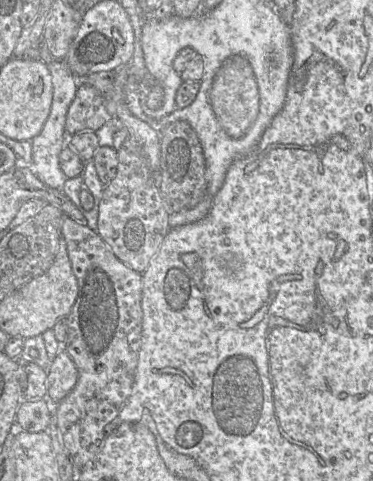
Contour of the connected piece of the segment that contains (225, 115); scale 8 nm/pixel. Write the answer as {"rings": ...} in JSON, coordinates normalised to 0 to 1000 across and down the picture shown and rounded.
{"rings":[[[649,114],[614,119],[579,152],[560,193],[563,214],[584,256],[609,281],[649,287],[694,237],[694,185],[678,141]]]}

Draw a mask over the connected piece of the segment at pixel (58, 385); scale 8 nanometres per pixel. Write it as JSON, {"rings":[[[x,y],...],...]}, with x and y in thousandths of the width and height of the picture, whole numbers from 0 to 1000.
{"rings":[[[164,726],[142,751],[126,782],[126,823],[139,840],[158,838],[201,802],[209,790],[209,771],[180,734]]]}

